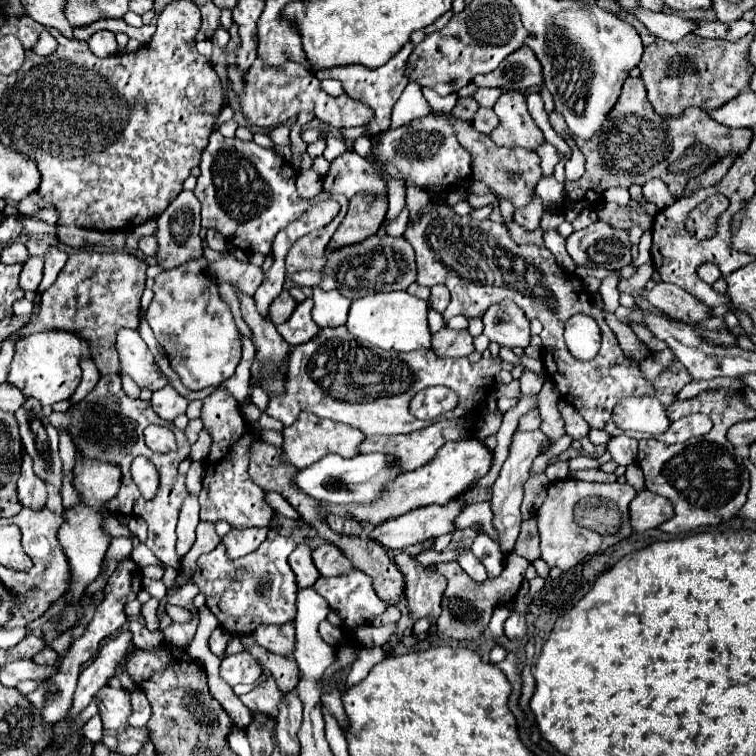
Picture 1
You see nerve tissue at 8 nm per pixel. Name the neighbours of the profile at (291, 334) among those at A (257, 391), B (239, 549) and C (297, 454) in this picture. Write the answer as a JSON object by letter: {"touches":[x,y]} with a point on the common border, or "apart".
{"A":"apart","B":"apart","C":"apart"}

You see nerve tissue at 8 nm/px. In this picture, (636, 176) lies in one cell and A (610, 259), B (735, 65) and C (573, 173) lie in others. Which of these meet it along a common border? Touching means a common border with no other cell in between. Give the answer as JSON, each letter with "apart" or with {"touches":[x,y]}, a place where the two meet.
{"A":"apart","B":{"touches":[680,113]},"C":{"touches":[584,163]}}

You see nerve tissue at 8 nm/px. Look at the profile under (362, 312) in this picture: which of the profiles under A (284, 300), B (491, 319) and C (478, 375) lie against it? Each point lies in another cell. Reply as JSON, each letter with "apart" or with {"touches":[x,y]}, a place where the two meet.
{"A":"apart","B":"apart","C":{"touches":[379,346]}}

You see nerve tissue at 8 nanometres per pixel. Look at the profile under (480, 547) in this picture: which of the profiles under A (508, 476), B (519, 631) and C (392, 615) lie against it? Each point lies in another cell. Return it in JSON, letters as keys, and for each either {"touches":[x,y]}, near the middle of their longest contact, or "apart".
{"A":{"touches":[500,547]},"B":"apart","C":"apart"}

